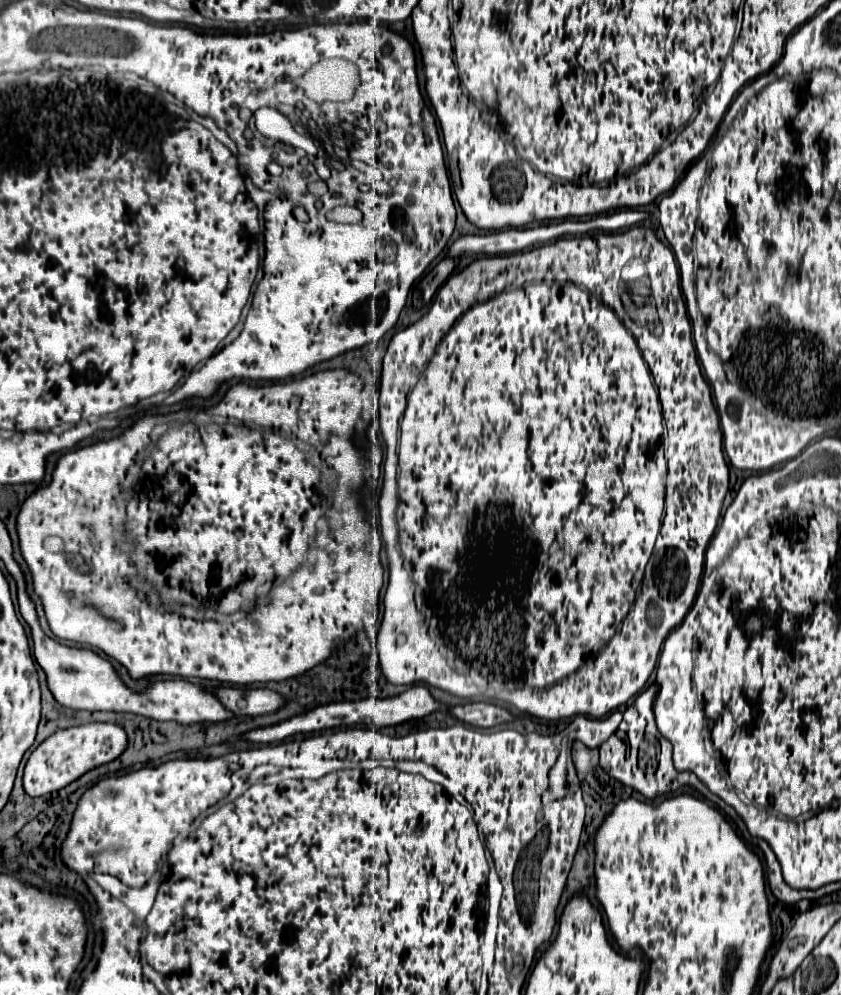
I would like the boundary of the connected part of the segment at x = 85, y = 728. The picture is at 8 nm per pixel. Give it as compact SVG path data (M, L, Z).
M82 724L58 730L48 736L28 758L24 766L24 790L28 796L38 798L66 788L92 768L116 760L126 750L126 732L116 724Z

